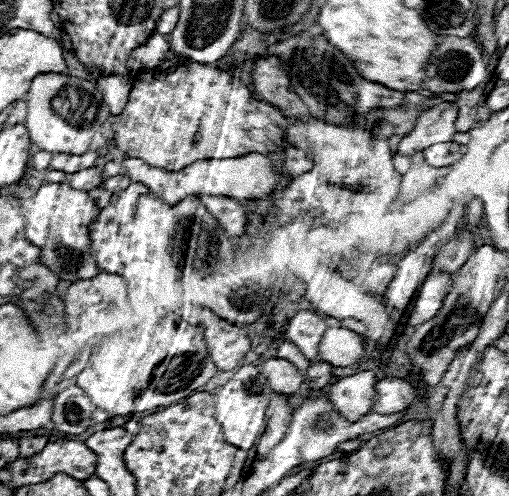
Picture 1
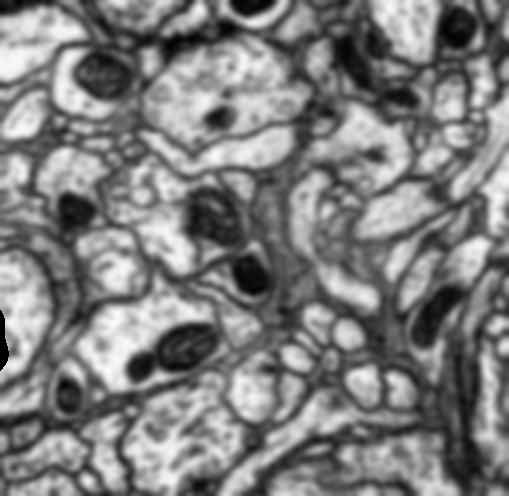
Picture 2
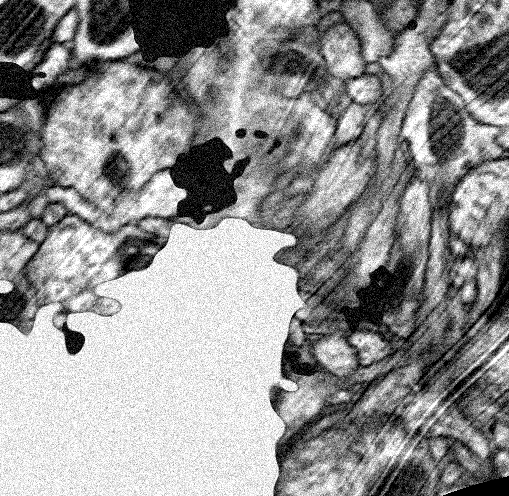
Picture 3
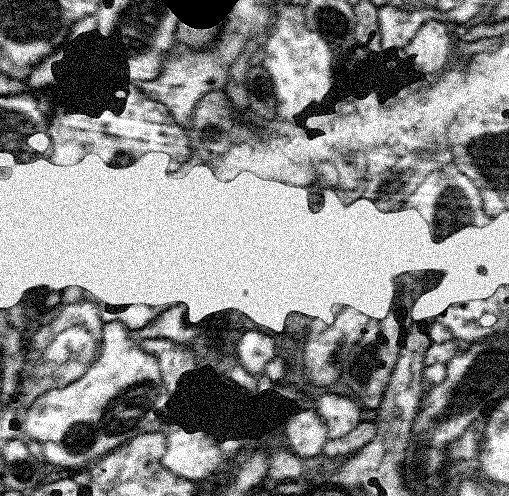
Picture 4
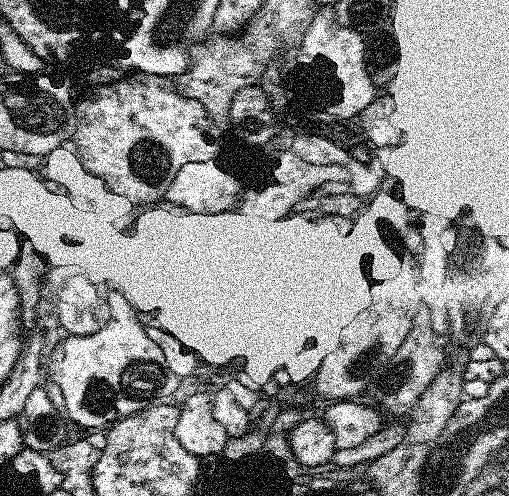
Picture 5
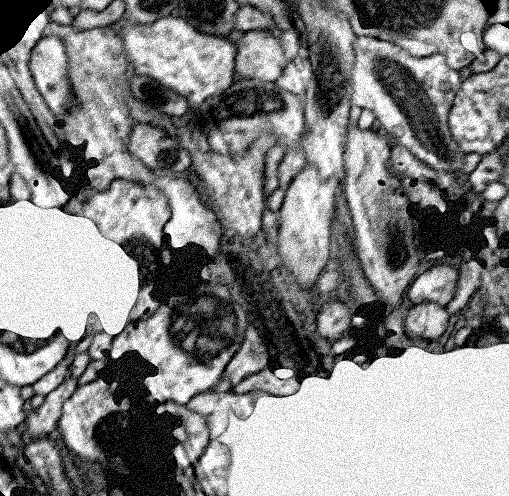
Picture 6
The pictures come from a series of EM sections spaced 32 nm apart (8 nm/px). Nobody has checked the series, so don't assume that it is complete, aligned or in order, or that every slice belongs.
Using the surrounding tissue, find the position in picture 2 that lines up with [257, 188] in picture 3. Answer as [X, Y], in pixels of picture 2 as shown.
[327, 184]

